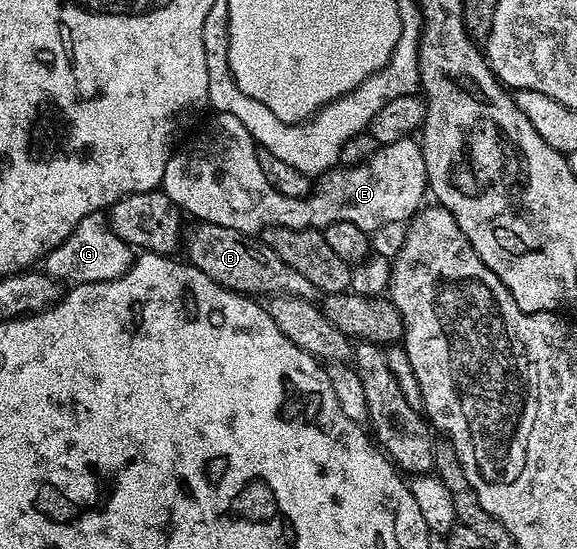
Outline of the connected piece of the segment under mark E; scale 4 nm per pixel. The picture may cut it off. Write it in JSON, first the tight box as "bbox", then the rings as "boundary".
{"bbox":[162,112,428,235],"boundary":[[[217,112],[216,117],[212,117],[184,146],[177,148],[169,157],[166,163],[166,171],[164,172],[164,179],[162,182],[162,191],[168,196],[171,201],[177,205],[185,214],[188,213],[197,222],[209,221],[210,223],[218,223],[222,227],[230,227],[236,229],[240,233],[249,235],[259,234],[261,231],[275,227],[278,229],[319,229],[324,230],[327,225],[332,221],[345,221],[346,223],[354,223],[354,227],[358,227],[363,233],[372,235],[375,234],[375,229],[384,229],[387,225],[396,225],[407,222],[413,215],[419,213],[422,206],[425,204],[424,193],[426,197],[426,190],[428,189],[428,176],[426,175],[426,163],[424,162],[424,153],[420,150],[419,140],[413,139],[411,136],[399,137],[394,143],[389,145],[381,145],[377,148],[376,154],[368,161],[361,162],[360,165],[349,165],[347,167],[333,167],[323,174],[315,182],[314,188],[311,193],[306,197],[291,197],[290,195],[282,195],[282,191],[274,191],[274,187],[270,187],[270,183],[266,183],[266,175],[262,175],[262,167],[258,163],[258,155],[256,150],[257,143],[250,135],[250,131],[246,131],[246,127],[242,127],[242,122],[234,119],[234,115],[229,113]]]}

